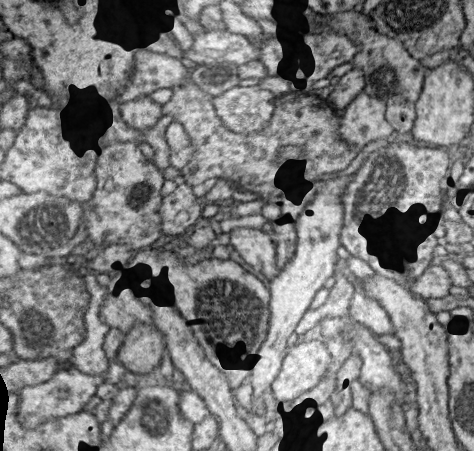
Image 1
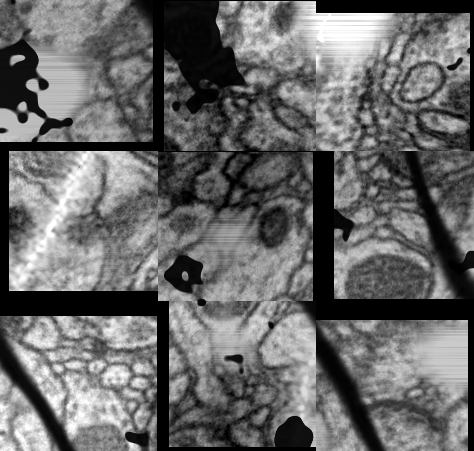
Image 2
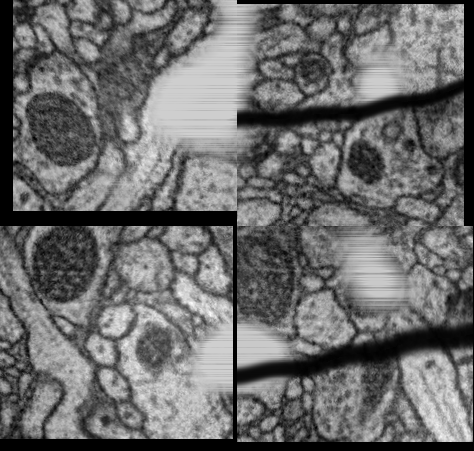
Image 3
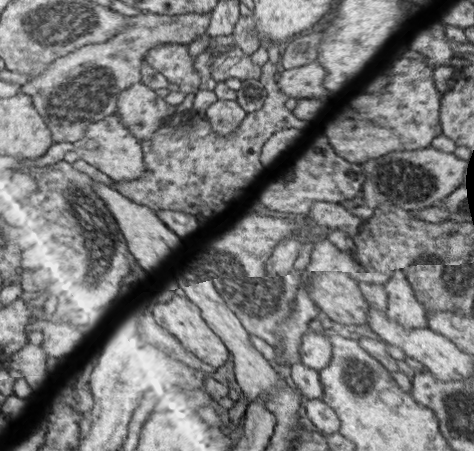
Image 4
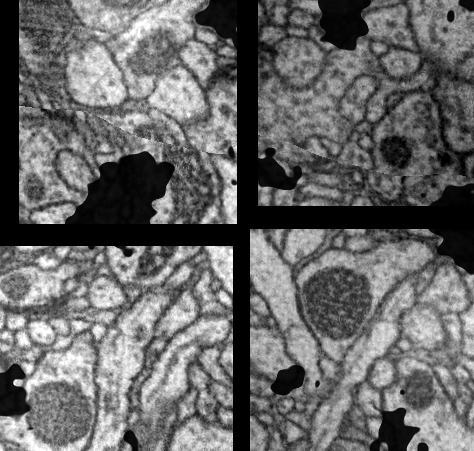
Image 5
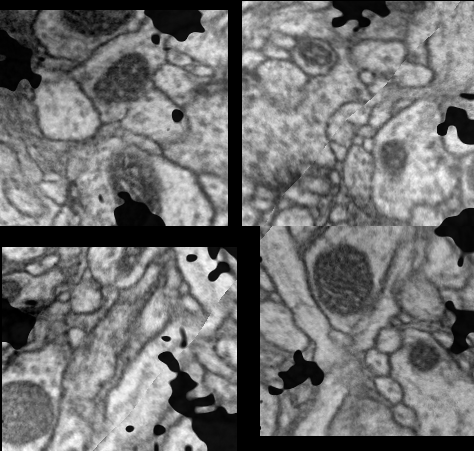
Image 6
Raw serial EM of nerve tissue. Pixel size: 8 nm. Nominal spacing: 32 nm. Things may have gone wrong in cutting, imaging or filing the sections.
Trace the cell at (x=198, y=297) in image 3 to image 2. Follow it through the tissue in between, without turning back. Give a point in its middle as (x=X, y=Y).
(x=162, y=238)

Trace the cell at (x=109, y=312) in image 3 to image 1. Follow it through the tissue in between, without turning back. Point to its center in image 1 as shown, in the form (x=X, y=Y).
(x=191, y=407)

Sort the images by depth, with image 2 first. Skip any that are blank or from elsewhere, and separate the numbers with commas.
2, 1, 5, 6, 4, 3

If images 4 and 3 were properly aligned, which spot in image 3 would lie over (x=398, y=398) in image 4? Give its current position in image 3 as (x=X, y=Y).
(x=188, y=365)

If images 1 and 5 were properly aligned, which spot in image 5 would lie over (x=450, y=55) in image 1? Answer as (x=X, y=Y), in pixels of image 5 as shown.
(x=86, y=31)

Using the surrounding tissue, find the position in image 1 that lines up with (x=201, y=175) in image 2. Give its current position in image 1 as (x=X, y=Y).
(x=82, y=347)

